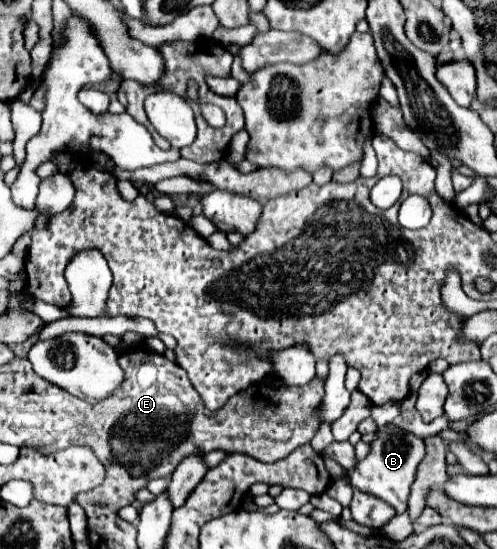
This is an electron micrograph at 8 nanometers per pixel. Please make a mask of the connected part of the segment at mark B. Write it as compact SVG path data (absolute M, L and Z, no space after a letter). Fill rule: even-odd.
M388 427L386 431L378 431L378 439L372 441L372 451L366 459L360 461L360 465L356 465L356 469L352 471L352 487L356 491L374 495L382 501L386 501L388 505L392 505L398 513L406 511L406 503L408 503L408 495L410 495L410 485L414 483L414 475L416 475L416 467L424 457L424 441L408 431L396 429L396 427Z

